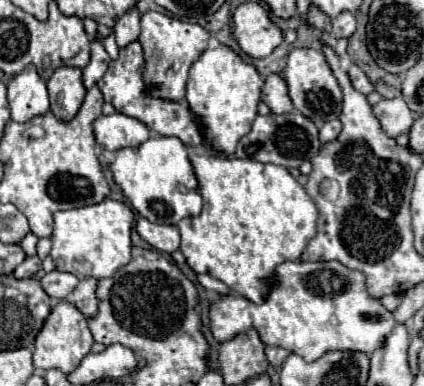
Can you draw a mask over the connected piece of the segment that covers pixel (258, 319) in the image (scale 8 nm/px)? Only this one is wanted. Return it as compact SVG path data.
M283 262L277 266L275 276L271 278L269 294L261 304L253 304L245 298L239 300L237 294L223 294L209 306L209 322L211 334L217 342L225 342L239 334L241 330L255 328L265 346L281 346L289 352L299 354L305 362L313 362L321 358L329 350L361 350L371 354L381 342L385 342L385 334L393 330L397 324L389 310L385 310L379 300L369 298L365 290L365 276L345 268L341 262Z

